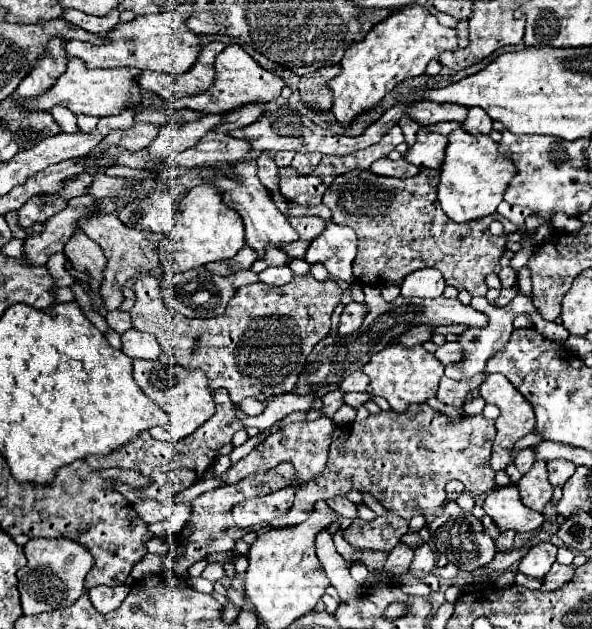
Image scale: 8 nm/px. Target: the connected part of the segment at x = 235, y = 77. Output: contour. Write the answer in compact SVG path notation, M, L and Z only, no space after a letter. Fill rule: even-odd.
M232 44L224 50L224 54L218 54L218 58L216 58L216 80L214 80L214 84L204 94L198 94L198 96L192 96L192 98L180 98L180 100L176 100L174 106L166 104L166 110L188 108L188 110L202 112L202 114L228 114L228 112L234 112L234 110L238 110L246 104L276 102L284 86L286 86L286 82L280 76L260 68L238 44Z

